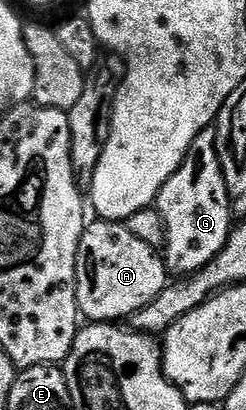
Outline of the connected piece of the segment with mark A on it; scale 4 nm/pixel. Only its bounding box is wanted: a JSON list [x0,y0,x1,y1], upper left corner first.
[75,219,169,323]

